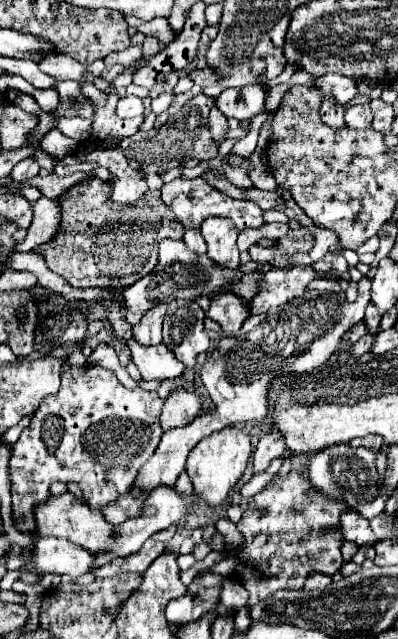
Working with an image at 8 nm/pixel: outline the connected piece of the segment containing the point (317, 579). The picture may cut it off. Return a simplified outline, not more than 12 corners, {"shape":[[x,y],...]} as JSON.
{"shape":[[312,574],[306,578],[304,590],[320,590],[330,584],[326,574]]}

